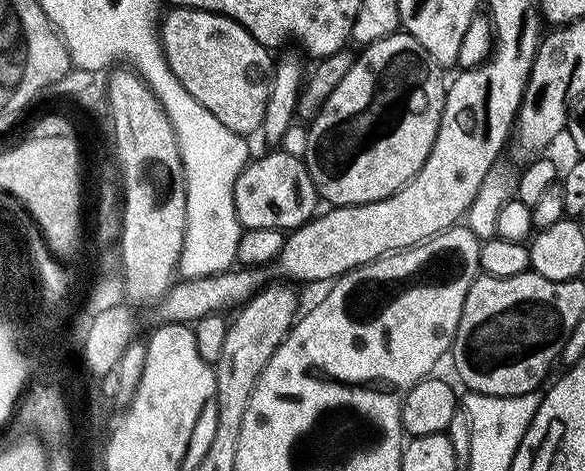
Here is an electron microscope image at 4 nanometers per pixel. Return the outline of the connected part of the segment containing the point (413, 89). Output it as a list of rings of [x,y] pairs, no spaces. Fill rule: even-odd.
[[[396,32],[378,39],[376,42],[364,45],[361,53],[356,57],[353,68],[349,68],[349,72],[345,72],[345,77],[341,79],[341,84],[337,84],[337,88],[333,88],[333,92],[329,96],[329,100],[325,100],[321,112],[316,118],[310,119],[309,122],[311,131],[307,134],[305,161],[309,176],[315,185],[316,195],[322,201],[324,198],[327,204],[332,207],[360,206],[377,200],[385,200],[389,195],[397,193],[400,188],[406,186],[411,181],[411,177],[423,167],[429,152],[433,148],[433,144],[437,140],[437,128],[439,127],[441,112],[445,108],[445,100],[447,99],[447,86],[445,85],[445,78],[443,82],[443,74],[444,71],[431,59],[429,52],[425,52],[425,48],[421,48],[421,44],[417,44],[415,37],[406,32]]]

